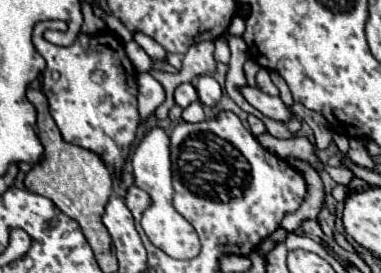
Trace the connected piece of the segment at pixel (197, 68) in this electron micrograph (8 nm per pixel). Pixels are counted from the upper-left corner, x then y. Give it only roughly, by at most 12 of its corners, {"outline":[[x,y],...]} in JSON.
{"outline":[[213,40],[193,44],[181,72],[151,72],[165,88],[155,116],[165,120],[175,88],[215,70]]}

